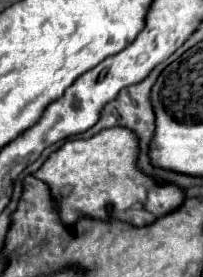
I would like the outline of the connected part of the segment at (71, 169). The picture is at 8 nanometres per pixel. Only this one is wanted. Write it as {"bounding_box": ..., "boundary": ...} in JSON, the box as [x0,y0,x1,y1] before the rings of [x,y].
{"bounding_box":[32,128,184,226],"boundary":[[[110,128],[110,130],[102,130],[102,132],[94,134],[88,140],[64,142],[56,152],[52,152],[48,156],[48,160],[32,176],[42,180],[50,188],[50,196],[54,198],[58,216],[64,226],[76,224],[82,216],[108,220],[112,216],[106,210],[110,204],[114,206],[114,216],[120,222],[130,222],[132,226],[144,226],[144,224],[154,222],[160,216],[174,212],[174,208],[178,208],[184,202],[184,192],[176,186],[156,186],[154,178],[148,178],[146,174],[142,174],[136,168],[136,158],[138,158],[138,138],[134,138],[134,134],[130,134],[130,130]]]}

